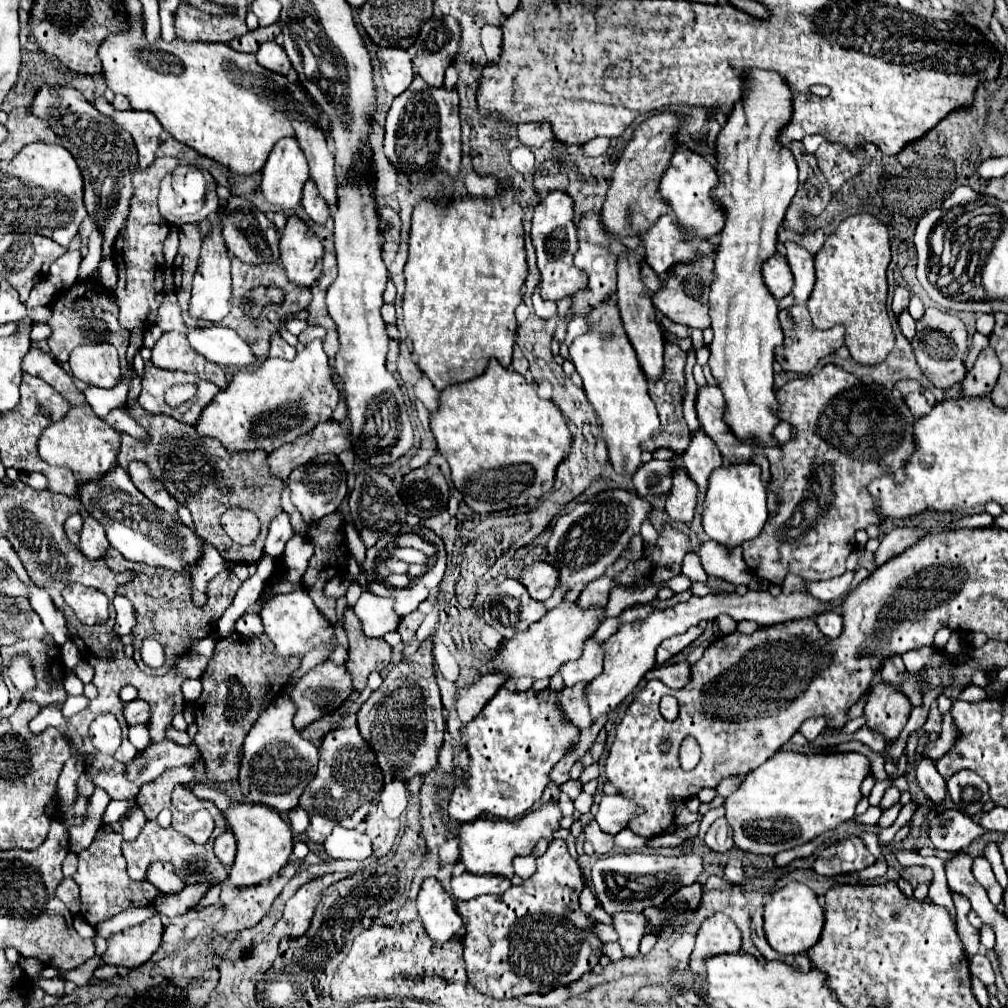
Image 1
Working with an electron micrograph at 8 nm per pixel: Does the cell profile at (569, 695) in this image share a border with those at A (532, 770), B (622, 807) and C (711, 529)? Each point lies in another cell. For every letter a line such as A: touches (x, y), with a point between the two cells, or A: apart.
A: touches (566, 713)
B: apart
C: apart

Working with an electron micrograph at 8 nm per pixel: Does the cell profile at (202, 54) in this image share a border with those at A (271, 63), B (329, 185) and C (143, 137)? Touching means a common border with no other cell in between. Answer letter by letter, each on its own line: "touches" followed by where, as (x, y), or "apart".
A: touches (267, 68)
B: touches (301, 120)
C: touches (152, 114)

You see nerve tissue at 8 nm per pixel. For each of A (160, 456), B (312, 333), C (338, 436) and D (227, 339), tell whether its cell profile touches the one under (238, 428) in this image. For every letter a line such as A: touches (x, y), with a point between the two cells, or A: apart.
A: touches (224, 446)
B: touches (313, 340)
C: touches (299, 436)
D: touches (248, 368)

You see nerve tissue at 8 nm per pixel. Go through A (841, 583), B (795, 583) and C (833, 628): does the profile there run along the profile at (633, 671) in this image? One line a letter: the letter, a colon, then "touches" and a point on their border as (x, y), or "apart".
A: touches (820, 600)
B: touches (795, 592)
C: touches (822, 613)

